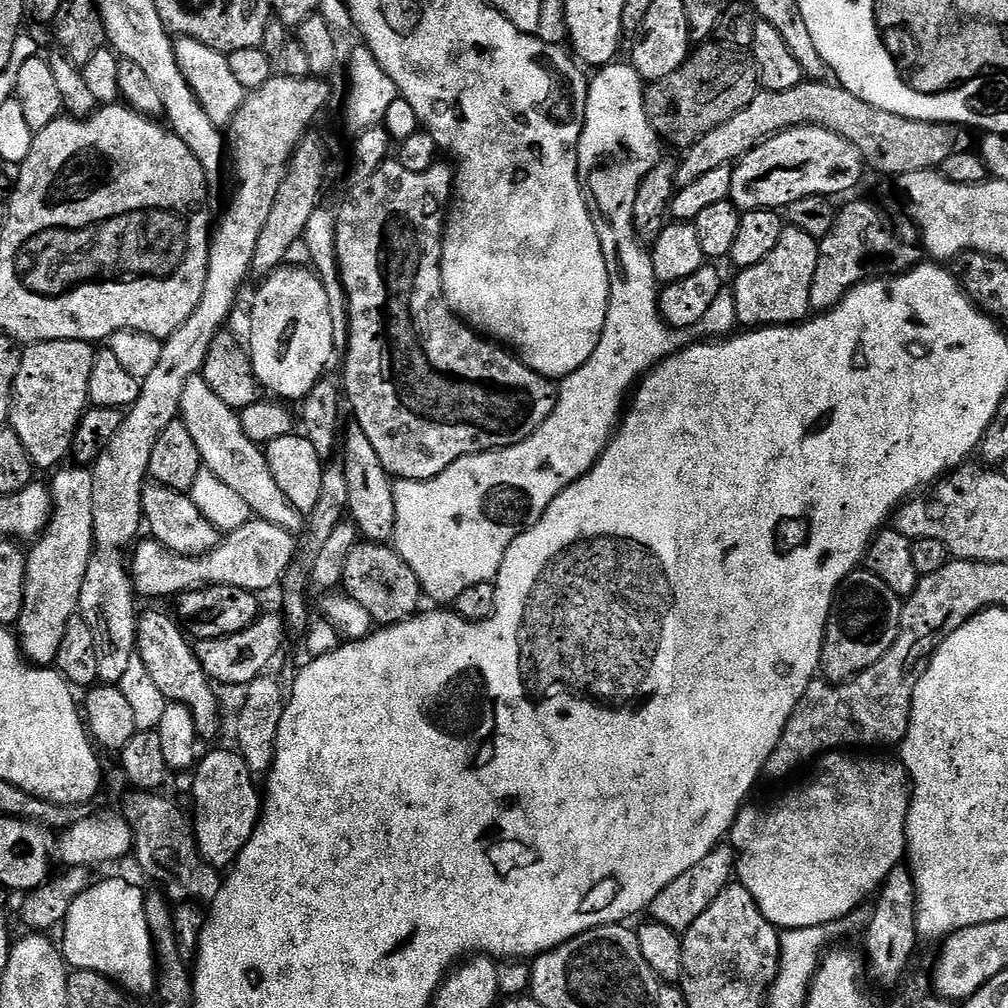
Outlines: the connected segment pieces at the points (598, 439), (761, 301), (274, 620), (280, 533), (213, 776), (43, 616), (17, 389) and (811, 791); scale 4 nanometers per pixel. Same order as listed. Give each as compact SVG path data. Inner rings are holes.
M613 62L599 69L595 73L596 77L591 77L588 80L588 105L586 106L586 114L584 115L584 133L580 135L580 140L576 144L576 177L580 183L580 189L584 195L588 213L592 216L594 230L598 234L598 242L602 246L602 254L606 260L606 270L608 271L608 309L606 310L606 322L602 326L602 334L598 338L598 346L594 346L594 354L590 354L587 362L578 370L574 370L574 374L567 376L566 382L559 385L558 407L553 410L550 418L546 418L546 422L542 422L542 426L538 426L538 430L530 438L526 438L520 444L515 444L512 448L502 448L498 452L483 452L477 456L462 458L458 462L454 462L446 470L442 470L442 474L438 474L429 480L396 480L393 483L392 493L394 494L396 525L394 526L392 540L394 541L395 550L406 562L406 566L410 566L410 570L414 570L423 595L427 599L429 596L430 599L437 600L440 603L437 605L451 605L458 598L458 594L462 594L462 590L467 590L469 586L478 586L479 584L495 581L496 576L500 573L502 558L506 554L510 542L514 542L514 538L518 538L523 532L528 531L529 528L533 528L538 522L538 518L542 518L542 514L550 506L550 502L554 502L554 498L558 498L558 494L562 494L562 490L569 488L574 481L582 478L596 465L598 458L604 453L604 447L612 439L622 419L622 413L626 408L626 401L629 399L633 389L639 385L640 381L656 365L661 364L667 356L672 356L676 352L679 352L681 348L688 347L690 343L687 331L670 328L668 323L665 322L664 317L660 314L658 281L654 274L652 258L649 249L637 241L634 222L631 220L634 215L634 202L638 196L641 180L644 176L650 174L651 171L656 170L661 163L659 160L662 141L656 135L656 132L652 129L650 122L646 118L646 110L644 109L645 81L641 80L631 63L620 63Z
M788 226L785 227L782 238L778 238L778 246L774 246L774 251L770 254L766 254L766 258L762 258L762 262L758 262L758 266L753 268L746 268L735 273L736 285L732 288L732 300L736 303L736 309L734 309L734 315L741 325L745 329L755 330L758 328L778 328L786 324L799 324L809 319L812 312L812 303L810 302L810 286L814 286L814 270L818 270L818 250L820 245L816 239L810 234L806 234L802 230Z
M262 614L249 628L238 634L232 634L230 638L196 640L194 649L197 660L210 681L217 685L247 686L271 669L268 667L271 666L272 659L279 654L280 647L284 644L284 632L286 633L286 622L281 615Z
M259 518L247 520L238 526L238 530L227 533L217 548L202 556L183 556L156 540L144 539L135 545L136 553L133 556L131 553L130 575L141 597L153 596L156 600L163 596L176 598L182 592L223 584L264 594L267 588L275 589L280 584L284 571L295 558L298 543L293 533Z
M236 750L208 752L205 756L203 753L195 765L195 774L192 780L192 804L196 807L194 848L203 863L224 870L235 864L236 857L256 829L262 811L262 796L256 793L257 781Z
M61 467L55 473L57 476L53 478L52 484L50 483L52 518L39 539L31 545L32 552L30 548L27 553L26 590L18 621L18 643L25 661L33 666L55 665L58 646L62 646L62 638L66 638L66 626L70 618L77 615L82 594L82 578L86 578L86 566L90 566L94 551L94 478L87 467L68 467Z
M43 340L21 351L18 378L12 384L10 428L22 438L37 469L55 469L69 459L72 437L90 407L90 370L94 370L96 353L87 340Z
M844 760L840 768L840 784L808 784L765 812L745 811L740 833L739 828L735 833L738 859L734 868L739 883L777 929L822 926L853 915L855 908L868 895L871 897L905 859L910 803L910 777L905 765L892 760L860 760L857 764Z

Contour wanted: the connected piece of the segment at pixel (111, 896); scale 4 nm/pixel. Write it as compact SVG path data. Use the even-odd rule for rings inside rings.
M104 880L74 898L62 925L62 951L69 969L97 972L133 997L151 997L156 991L157 965L144 909L145 895L145 889L128 880Z

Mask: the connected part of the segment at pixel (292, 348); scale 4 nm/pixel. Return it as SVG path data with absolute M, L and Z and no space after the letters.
M282 266L267 277L256 292L250 310L249 356L257 383L271 395L286 402L303 401L321 380L328 364L336 354L334 330L326 290L315 271Z

